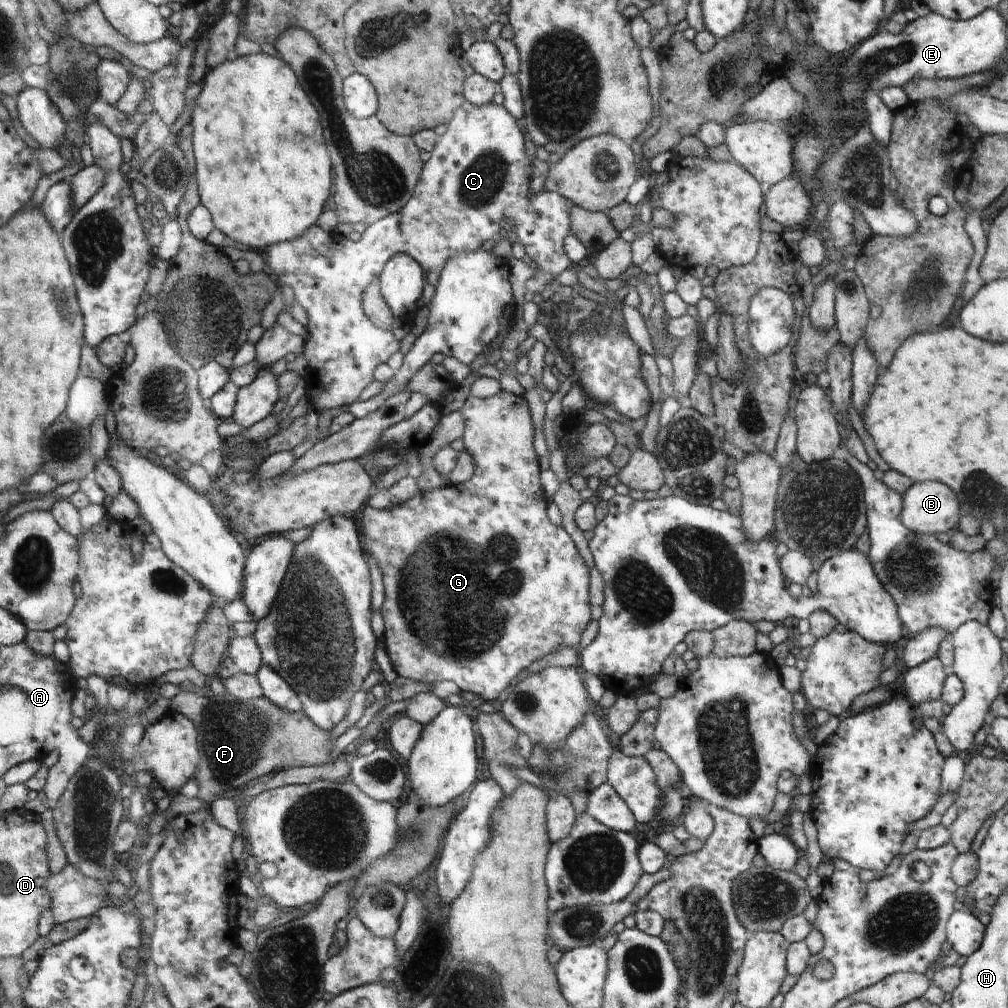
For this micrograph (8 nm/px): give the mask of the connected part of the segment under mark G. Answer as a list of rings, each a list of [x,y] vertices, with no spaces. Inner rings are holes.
[[[501,389],[498,394],[485,399],[468,396],[461,407],[464,416],[464,432],[462,442],[465,450],[472,455],[475,464],[474,474],[470,480],[458,485],[451,485],[422,493],[412,500],[394,504],[387,509],[376,509],[366,506],[362,511],[360,524],[362,525],[362,538],[365,540],[366,554],[370,554],[378,564],[383,577],[385,601],[380,608],[385,624],[384,648],[392,666],[397,674],[404,678],[410,678],[414,682],[426,682],[434,684],[443,680],[452,680],[462,694],[469,692],[477,696],[477,701],[495,700],[502,698],[506,690],[527,675],[530,666],[534,662],[543,659],[550,652],[560,650],[562,646],[580,650],[580,634],[584,626],[590,622],[590,606],[588,604],[588,566],[580,552],[576,548],[572,538],[563,528],[556,528],[550,524],[546,516],[546,498],[542,492],[543,484],[540,484],[540,468],[538,468],[538,456],[532,448],[532,418],[529,404],[523,395]]]

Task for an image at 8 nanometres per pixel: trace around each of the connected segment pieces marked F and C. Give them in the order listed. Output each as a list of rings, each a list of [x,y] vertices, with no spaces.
[[[181,691],[176,695],[170,708],[174,711],[186,714],[196,726],[198,726],[198,738],[202,744],[200,747],[202,762],[200,762],[198,774],[195,778],[202,788],[202,796],[214,794],[222,796],[230,790],[236,790],[238,786],[245,786],[250,780],[261,780],[275,770],[288,770],[292,767],[302,767],[304,764],[314,766],[324,765],[332,760],[332,750],[334,739],[330,737],[330,731],[322,731],[314,724],[310,718],[300,712],[287,712],[284,708],[276,706],[266,696],[252,700],[238,700],[238,696],[226,692],[225,694],[214,695],[212,697],[199,696],[197,693]]]
[[[466,101],[460,109],[457,110],[457,114],[452,121],[448,122],[446,126],[446,132],[436,139],[436,146],[431,150],[430,154],[427,155],[427,161],[425,164],[425,172],[421,174],[421,180],[418,181],[415,193],[413,197],[410,198],[408,204],[405,208],[400,210],[400,212],[391,214],[389,217],[383,218],[381,221],[375,222],[374,224],[369,224],[366,226],[366,230],[361,233],[361,238],[358,241],[351,241],[349,238],[345,238],[337,232],[330,233],[329,231],[322,230],[319,226],[312,226],[306,230],[306,234],[302,234],[301,237],[292,238],[292,240],[282,242],[277,245],[269,245],[266,260],[266,270],[271,273],[271,275],[278,278],[280,284],[280,289],[284,286],[292,288],[294,290],[294,296],[296,302],[300,302],[300,306],[308,312],[308,338],[305,341],[304,354],[308,357],[310,364],[310,380],[307,381],[305,386],[305,395],[316,404],[318,409],[328,408],[332,410],[333,408],[338,408],[346,404],[350,405],[353,402],[358,401],[362,390],[366,388],[371,382],[375,380],[373,373],[376,372],[377,366],[382,366],[382,363],[386,363],[388,358],[392,354],[400,350],[400,339],[394,334],[393,329],[382,330],[381,327],[374,326],[372,320],[365,313],[364,307],[364,296],[368,291],[370,285],[374,281],[380,279],[380,274],[384,270],[385,264],[396,257],[397,254],[407,254],[411,256],[414,260],[417,260],[424,271],[426,272],[439,272],[446,266],[446,262],[450,262],[450,258],[454,258],[456,254],[462,254],[462,252],[476,252],[478,248],[485,244],[486,240],[492,239],[492,236],[498,232],[498,226],[504,224],[506,220],[514,220],[514,230],[516,230],[516,236],[518,236],[518,242],[522,245],[524,252],[528,255],[532,264],[544,272],[550,272],[552,276],[558,276],[560,272],[564,272],[570,262],[568,262],[568,256],[565,248],[565,244],[562,244],[562,240],[565,240],[568,236],[568,232],[572,228],[572,211],[570,210],[569,200],[557,192],[549,190],[541,190],[534,193],[534,198],[528,196],[528,182],[530,182],[530,172],[532,172],[532,166],[526,158],[526,150],[524,150],[524,136],[516,124],[514,117],[503,105],[498,105],[494,103],[488,103],[476,106],[474,103]]]

